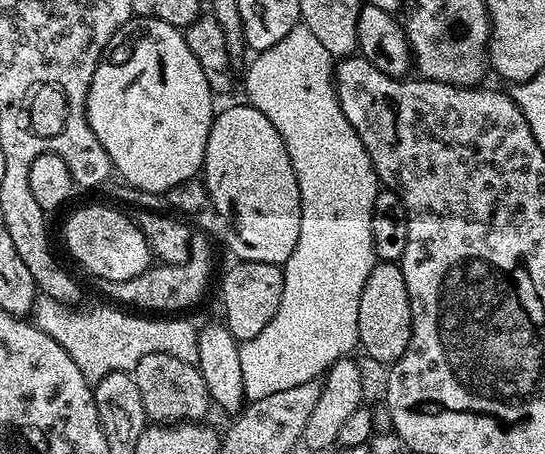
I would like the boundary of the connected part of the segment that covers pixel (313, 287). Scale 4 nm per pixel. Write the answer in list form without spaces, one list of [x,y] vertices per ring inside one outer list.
[[[300,25],[289,29],[277,45],[269,49],[258,52],[254,56],[255,60],[247,67],[247,76],[242,76],[241,87],[247,90],[246,102],[257,108],[269,121],[273,121],[273,129],[281,133],[281,141],[285,141],[285,149],[289,153],[289,161],[293,161],[293,173],[297,173],[297,185],[301,193],[301,233],[297,237],[297,245],[293,253],[289,256],[286,263],[282,264],[283,280],[285,281],[285,293],[281,293],[281,305],[277,305],[277,313],[257,337],[245,339],[240,342],[239,352],[241,353],[241,377],[245,385],[245,396],[248,400],[266,397],[271,393],[280,392],[283,389],[292,389],[295,385],[302,385],[306,382],[319,379],[338,359],[350,356],[351,350],[359,347],[359,334],[357,333],[357,305],[361,305],[361,289],[365,289],[365,280],[369,278],[369,273],[376,265],[375,250],[373,249],[373,205],[377,201],[377,193],[381,190],[381,184],[377,173],[371,164],[369,153],[365,145],[361,145],[361,137],[349,125],[349,117],[341,113],[341,105],[337,101],[335,92],[335,63],[332,55],[313,37],[312,30]]]

